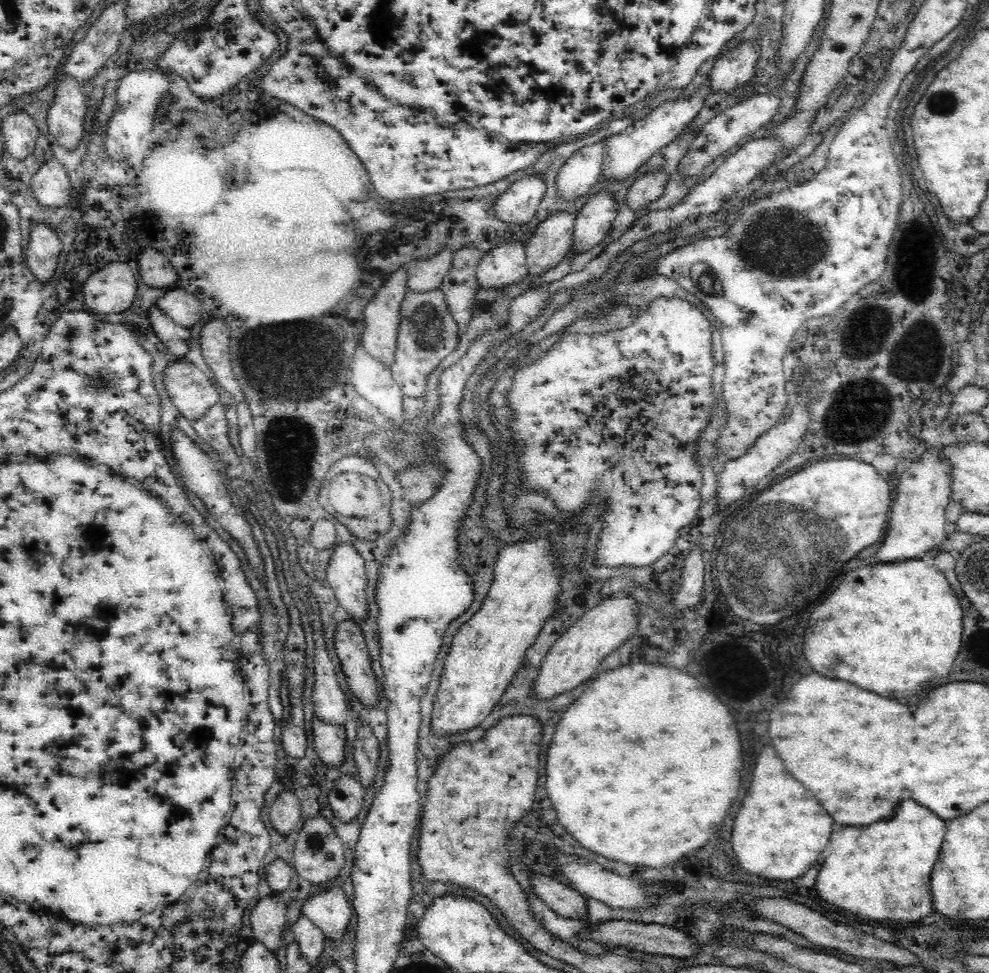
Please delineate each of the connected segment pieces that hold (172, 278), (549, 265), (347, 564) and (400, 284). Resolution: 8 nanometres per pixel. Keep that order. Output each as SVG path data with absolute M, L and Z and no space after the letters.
M144 248L138 256L138 266L142 282L152 288L166 288L178 280L172 264L156 248Z
M550 213L527 236L525 245L527 272L539 275L553 269L570 251L576 214Z
M350 543L334 544L326 573L340 606L360 625L367 619L367 577L364 557Z
M406 267L396 269L388 280L381 284L375 295L367 302L363 311L365 325L361 334L360 342L368 354L374 359L382 361L388 369L391 368L397 345L397 326L400 324L400 305L405 297L406 288Z

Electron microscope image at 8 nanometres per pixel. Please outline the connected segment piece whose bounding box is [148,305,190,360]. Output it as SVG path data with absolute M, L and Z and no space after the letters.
M156 305L150 308L148 320L154 333L164 343L164 346L179 360L184 360L188 352L188 340L190 329L176 324L169 316L166 316Z

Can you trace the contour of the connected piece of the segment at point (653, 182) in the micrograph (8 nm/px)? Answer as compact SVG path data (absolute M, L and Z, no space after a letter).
M656 169L650 171L648 174L638 178L632 188L629 188L627 193L627 202L630 205L630 209L642 209L650 202L654 202L657 198L662 196L664 192L664 186L668 182L668 175L664 173L664 169Z

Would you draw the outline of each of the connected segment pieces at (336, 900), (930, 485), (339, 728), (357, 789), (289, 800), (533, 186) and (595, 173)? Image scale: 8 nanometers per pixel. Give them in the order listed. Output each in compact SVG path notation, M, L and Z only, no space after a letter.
M335 885L309 896L301 913L320 928L325 938L334 940L342 936L350 922L350 906L342 887Z
M930 447L922 455L922 460L908 465L906 472L910 476L900 474L898 481L898 497L891 502L889 521L890 528L886 530L886 540L878 548L874 560L876 562L894 562L894 560L911 560L918 558L947 538L945 510L950 502L951 486L949 486L949 470L951 466L943 462L936 454L936 449Z
M314 718L312 734L314 735L314 750L320 757L322 767L334 769L341 765L347 739L345 726Z
M356 776L338 777L327 792L328 802L332 806L332 815L342 822L357 818L364 802L364 787Z
M290 789L282 792L270 806L270 822L278 834L287 835L302 819L302 804Z
M528 174L522 180L516 180L496 202L496 217L504 223L512 223L522 232L524 225L537 213L539 204L546 192L544 177L540 174Z
M606 139L580 148L562 164L556 176L558 195L566 201L584 196L600 180L600 164L606 154Z

